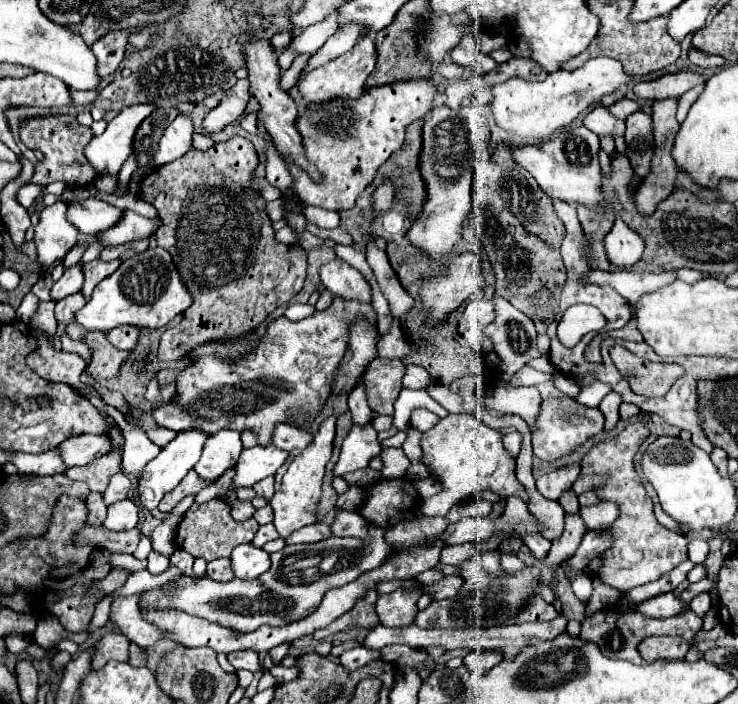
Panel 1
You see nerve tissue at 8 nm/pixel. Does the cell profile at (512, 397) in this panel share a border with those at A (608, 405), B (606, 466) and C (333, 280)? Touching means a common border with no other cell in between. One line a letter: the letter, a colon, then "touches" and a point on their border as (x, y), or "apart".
A: apart
B: apart
C: apart

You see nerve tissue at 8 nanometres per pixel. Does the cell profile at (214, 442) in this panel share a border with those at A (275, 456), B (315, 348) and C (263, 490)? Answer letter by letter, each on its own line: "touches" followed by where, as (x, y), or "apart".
A: touches (238, 458)
B: touches (225, 428)
C: apart

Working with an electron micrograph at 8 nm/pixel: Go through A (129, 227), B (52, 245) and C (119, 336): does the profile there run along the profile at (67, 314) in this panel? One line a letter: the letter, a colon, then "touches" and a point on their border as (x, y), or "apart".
A: apart
B: apart
C: apart

